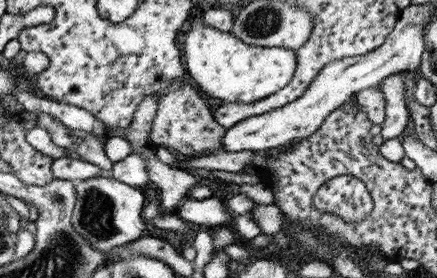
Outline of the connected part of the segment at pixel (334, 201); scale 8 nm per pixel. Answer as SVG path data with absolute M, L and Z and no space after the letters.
M335 176L323 182L312 194L315 209L336 215L344 223L356 223L366 218L373 202L369 192L354 176Z

